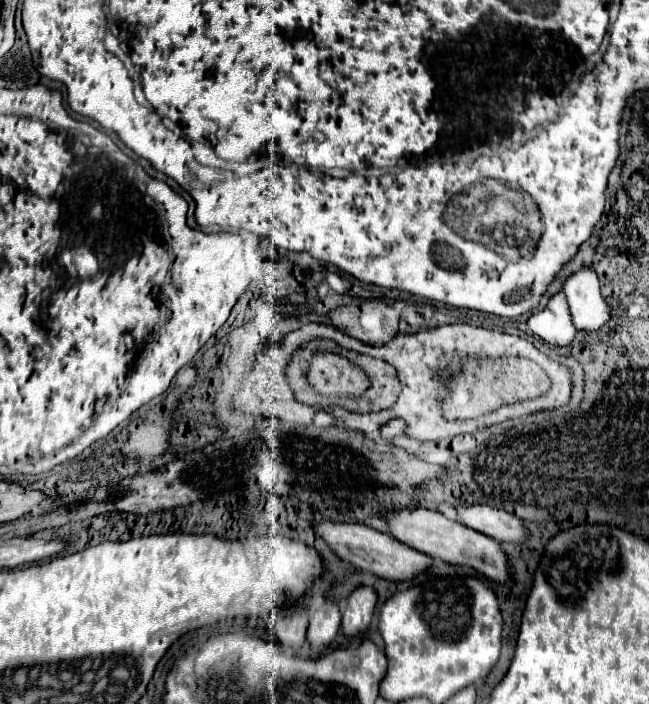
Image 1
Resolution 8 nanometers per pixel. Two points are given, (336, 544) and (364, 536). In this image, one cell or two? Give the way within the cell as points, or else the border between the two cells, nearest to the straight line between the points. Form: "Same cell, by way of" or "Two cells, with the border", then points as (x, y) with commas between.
Same cell, by way of (350, 539)

